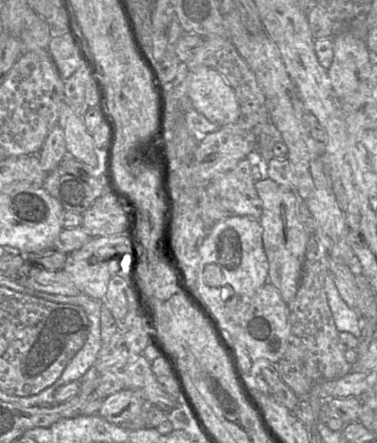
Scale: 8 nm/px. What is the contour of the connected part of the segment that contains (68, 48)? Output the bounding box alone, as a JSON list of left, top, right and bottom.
[48,33,84,79]

